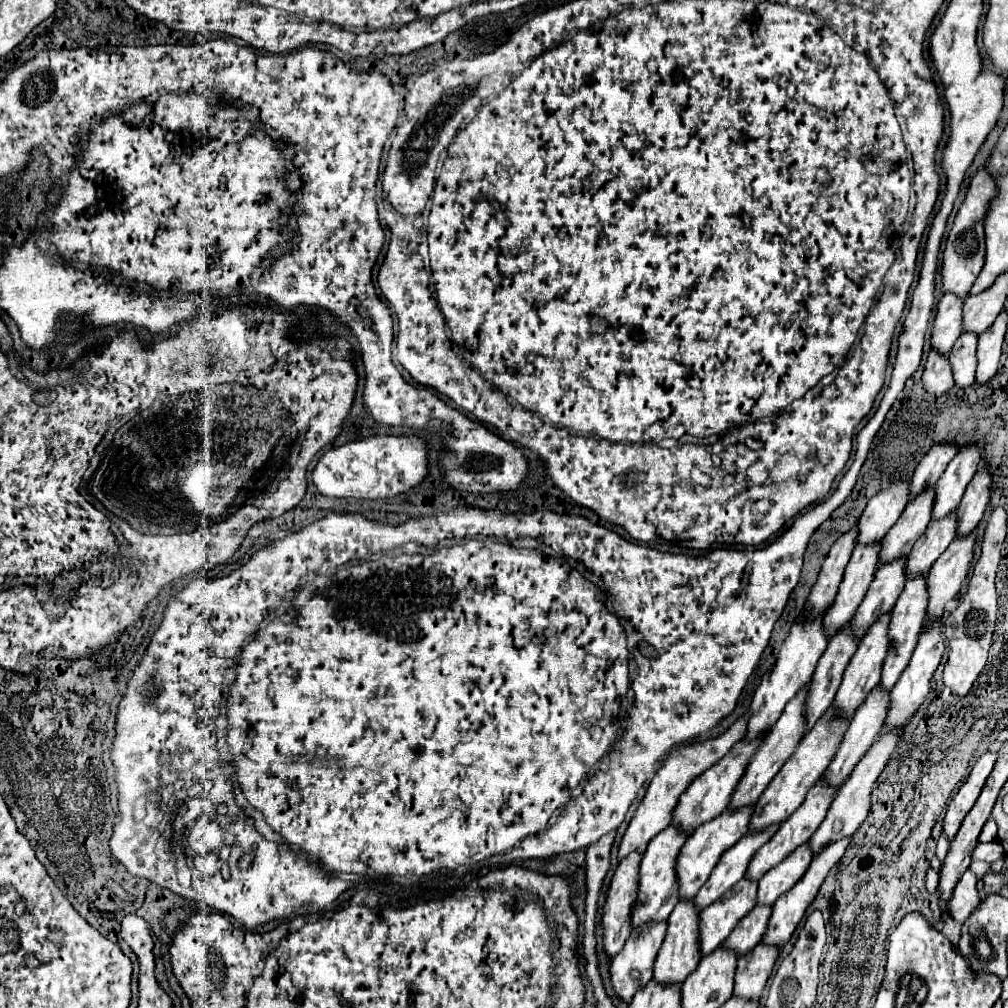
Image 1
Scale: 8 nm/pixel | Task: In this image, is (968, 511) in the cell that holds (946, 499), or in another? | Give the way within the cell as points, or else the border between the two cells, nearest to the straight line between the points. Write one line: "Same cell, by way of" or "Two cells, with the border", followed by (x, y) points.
Two cells, with the border (957, 510), (967, 490), (967, 485), (969, 485), (971, 479), (973, 479), (978, 471), (978, 466), (982, 463)

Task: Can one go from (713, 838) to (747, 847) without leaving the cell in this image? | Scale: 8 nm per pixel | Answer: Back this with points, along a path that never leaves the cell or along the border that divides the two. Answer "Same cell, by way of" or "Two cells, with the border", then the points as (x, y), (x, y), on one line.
Two cells, with the border (693, 899), (713, 872), (721, 855), (749, 833)

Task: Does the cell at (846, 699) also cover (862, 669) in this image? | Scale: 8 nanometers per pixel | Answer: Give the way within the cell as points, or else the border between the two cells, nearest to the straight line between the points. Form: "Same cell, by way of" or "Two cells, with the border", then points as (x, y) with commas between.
Same cell, by way of (846, 698)

